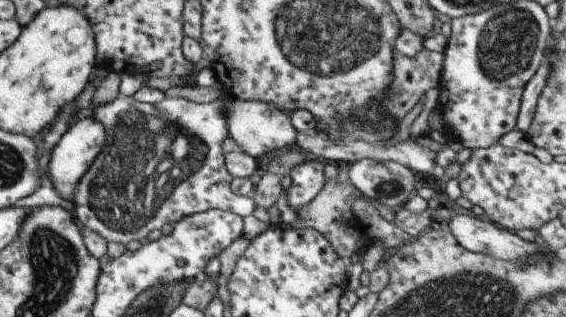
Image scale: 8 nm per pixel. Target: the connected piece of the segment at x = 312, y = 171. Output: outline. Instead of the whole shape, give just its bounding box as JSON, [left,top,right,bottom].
[287,159,327,210]

